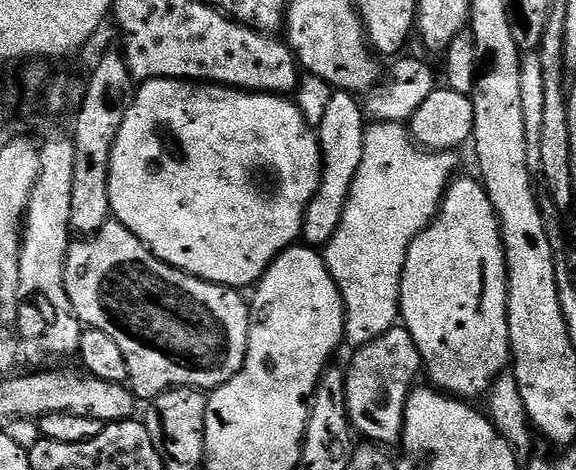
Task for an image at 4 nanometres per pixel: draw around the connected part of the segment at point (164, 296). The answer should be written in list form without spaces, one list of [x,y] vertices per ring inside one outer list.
[[[108,221],[97,234],[80,236],[69,245],[64,277],[76,319],[89,330],[106,332],[122,348],[128,369],[127,385],[137,399],[155,400],[168,390],[191,386],[211,392],[242,368],[248,351],[249,303],[239,289],[190,276],[154,256],[130,228]]]

